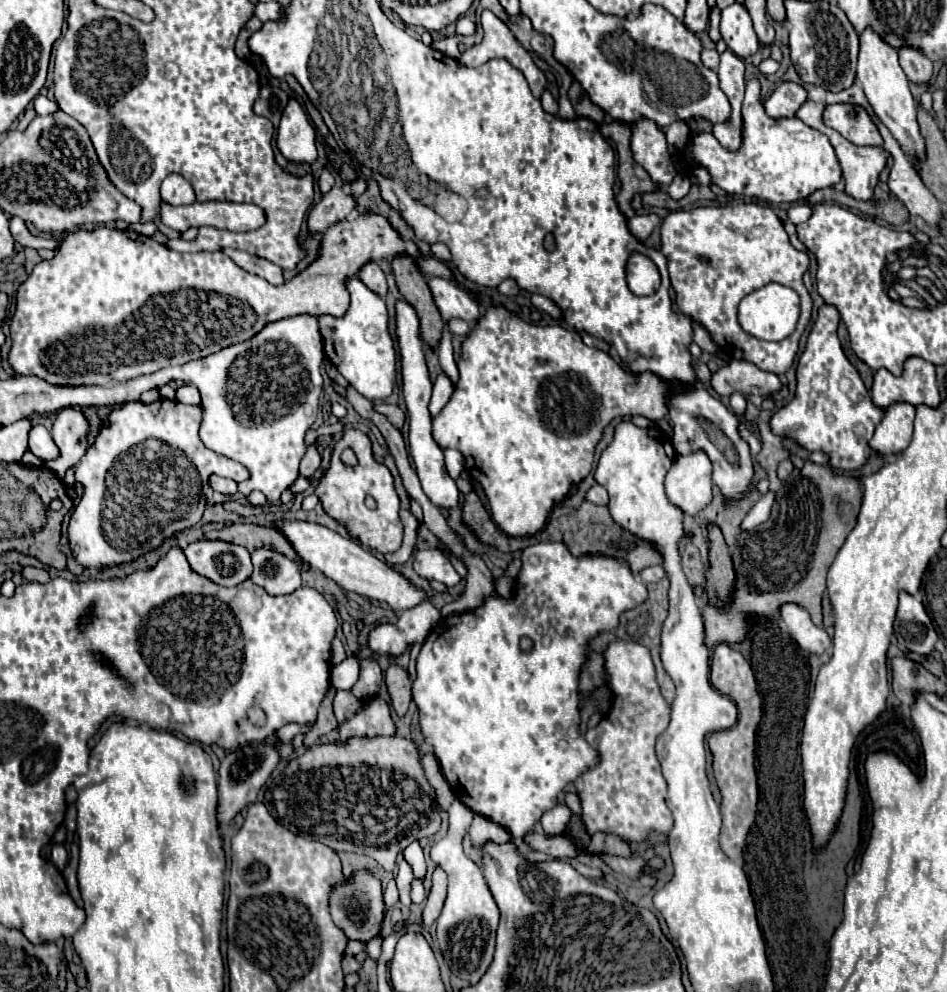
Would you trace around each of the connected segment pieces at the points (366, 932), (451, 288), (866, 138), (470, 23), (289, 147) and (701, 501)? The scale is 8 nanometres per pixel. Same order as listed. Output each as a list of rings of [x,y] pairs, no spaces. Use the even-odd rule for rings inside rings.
[[[369,869],[353,871],[349,879],[333,887],[329,895],[329,909],[331,909],[333,923],[337,923],[337,927],[345,931],[345,937],[349,941],[361,941],[367,945],[373,937],[381,935],[381,927],[385,919],[385,913],[383,913],[385,901],[383,901],[383,887],[379,877]]]
[[[439,277],[429,279],[427,285],[431,289],[435,305],[445,323],[455,317],[459,317],[467,323],[475,323],[479,319],[479,307],[467,291],[463,291],[457,285],[453,285],[451,281],[439,279]]]
[[[827,105],[823,113],[827,127],[839,131],[847,141],[861,147],[879,147],[883,139],[863,107],[857,105]]]
[[[461,17],[457,21],[457,35],[473,35],[475,33],[475,21],[471,17]]]
[[[289,99],[281,115],[277,147],[289,161],[295,163],[313,163],[317,159],[315,129],[297,99]]]
[[[699,451],[699,453],[691,453],[691,455],[679,455],[667,477],[665,477],[665,493],[667,493],[667,499],[679,507],[683,511],[683,515],[697,515],[701,509],[705,509],[711,499],[713,499],[713,493],[711,493],[711,461],[709,457]]]

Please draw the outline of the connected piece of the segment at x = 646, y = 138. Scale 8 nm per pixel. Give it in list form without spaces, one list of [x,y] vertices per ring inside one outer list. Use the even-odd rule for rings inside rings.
[[[649,119],[631,123],[631,151],[633,159],[651,175],[659,185],[668,186],[677,175],[667,149],[665,133]]]

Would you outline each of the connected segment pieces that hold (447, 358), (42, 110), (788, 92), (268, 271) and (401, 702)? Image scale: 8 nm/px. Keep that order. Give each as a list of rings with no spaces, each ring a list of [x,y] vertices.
[[[445,327],[445,331],[443,331],[443,337],[441,337],[441,343],[439,343],[437,355],[439,355],[439,363],[441,363],[441,367],[443,367],[443,373],[445,373],[445,375],[449,375],[449,379],[451,379],[451,383],[453,383],[453,387],[455,387],[455,385],[457,385],[457,379],[459,379],[459,371],[457,371],[457,365],[455,365],[455,359],[453,359],[453,347],[451,347],[451,333],[447,331],[447,327]]]
[[[39,95],[35,99],[35,111],[37,111],[37,115],[51,115],[57,111],[57,103],[49,101],[45,95]]]
[[[783,81],[773,95],[765,101],[765,111],[769,117],[795,117],[799,107],[807,101],[807,91],[799,83]]]
[[[231,247],[223,249],[223,253],[229,255],[241,269],[245,269],[245,271],[249,271],[249,273],[253,273],[253,275],[259,275],[259,277],[267,279],[267,281],[273,283],[273,285],[285,283],[285,279],[283,279],[283,269],[277,267],[275,263],[267,261],[267,259],[261,259],[261,257],[249,255],[249,253],[239,251],[239,249],[231,249]]]
[[[389,665],[389,669],[385,671],[385,681],[387,681],[387,689],[391,695],[395,713],[405,715],[411,703],[411,679],[407,669],[399,665]]]

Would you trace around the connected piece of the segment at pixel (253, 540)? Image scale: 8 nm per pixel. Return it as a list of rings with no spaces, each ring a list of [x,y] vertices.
[[[247,523],[231,525],[231,527],[225,527],[221,531],[207,531],[203,535],[203,539],[219,539],[219,541],[235,543],[235,545],[241,545],[241,547],[249,549],[251,553],[255,549],[269,547],[269,549],[273,549],[277,553],[283,553],[289,559],[299,559],[295,549],[289,545],[289,541],[279,531],[275,531],[273,527],[247,525]]]

